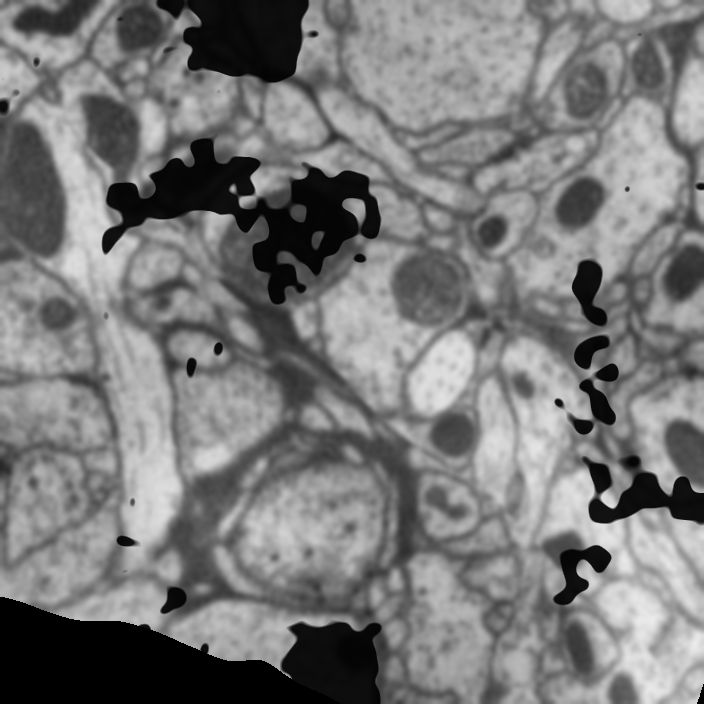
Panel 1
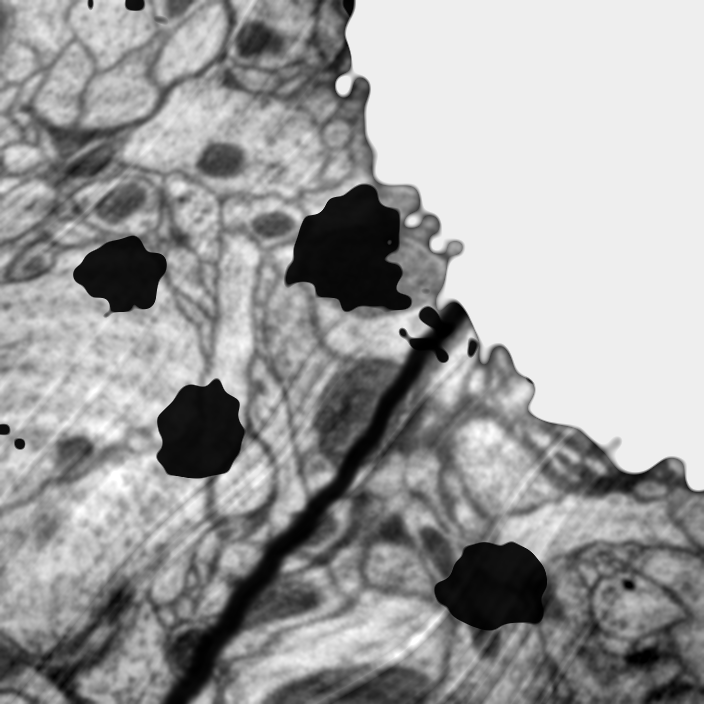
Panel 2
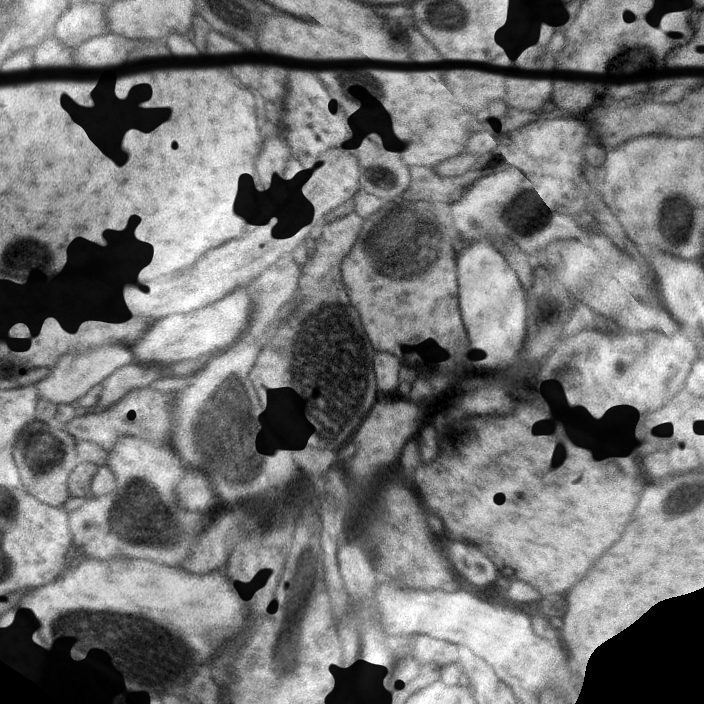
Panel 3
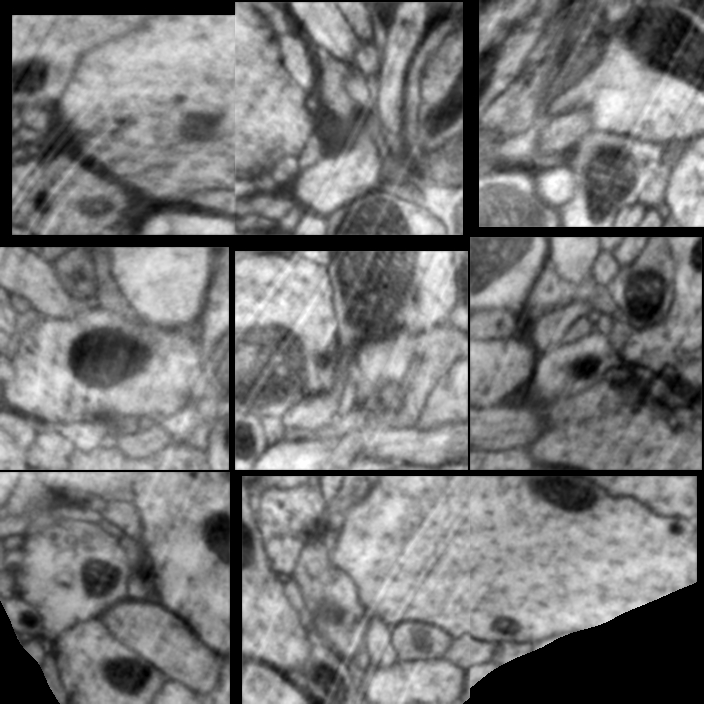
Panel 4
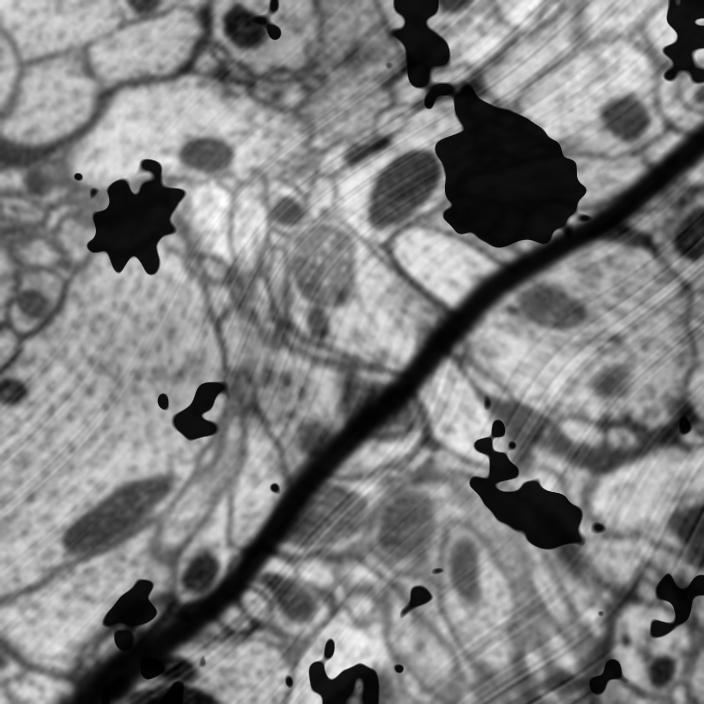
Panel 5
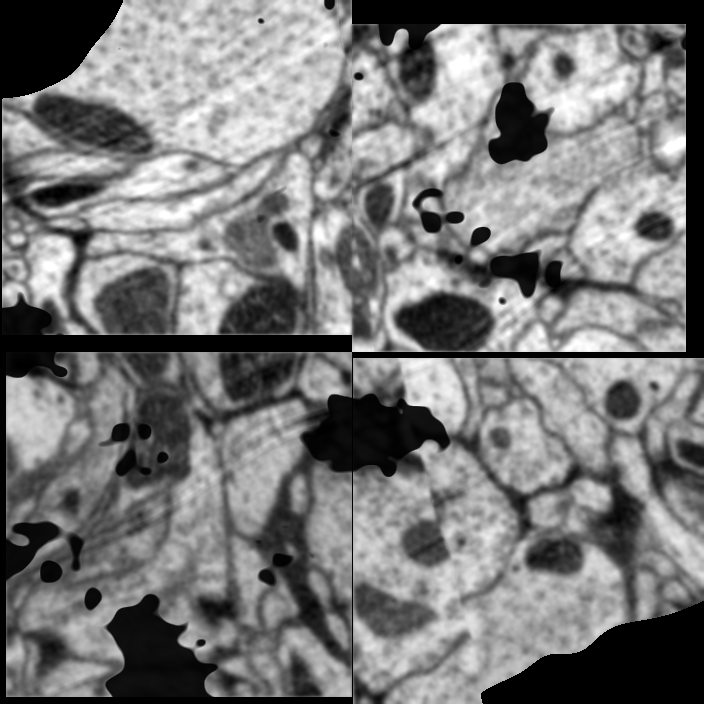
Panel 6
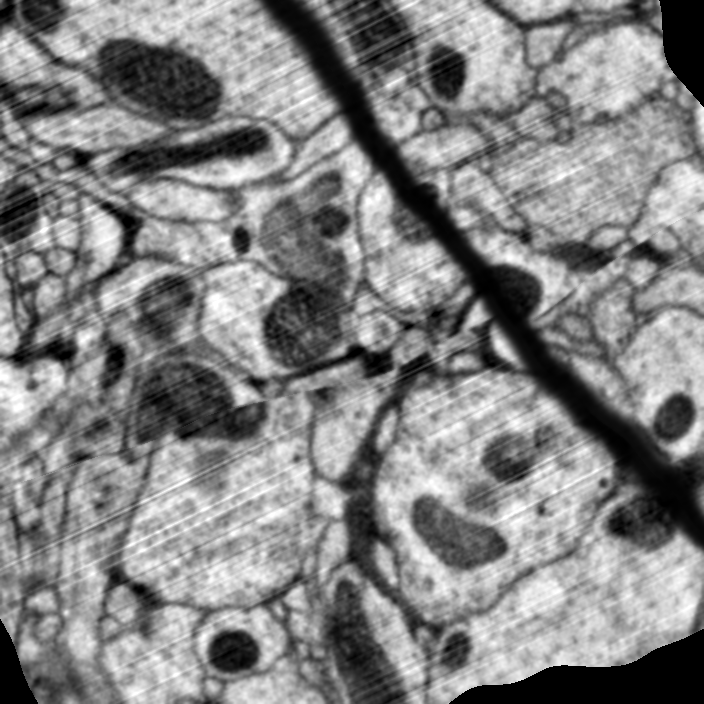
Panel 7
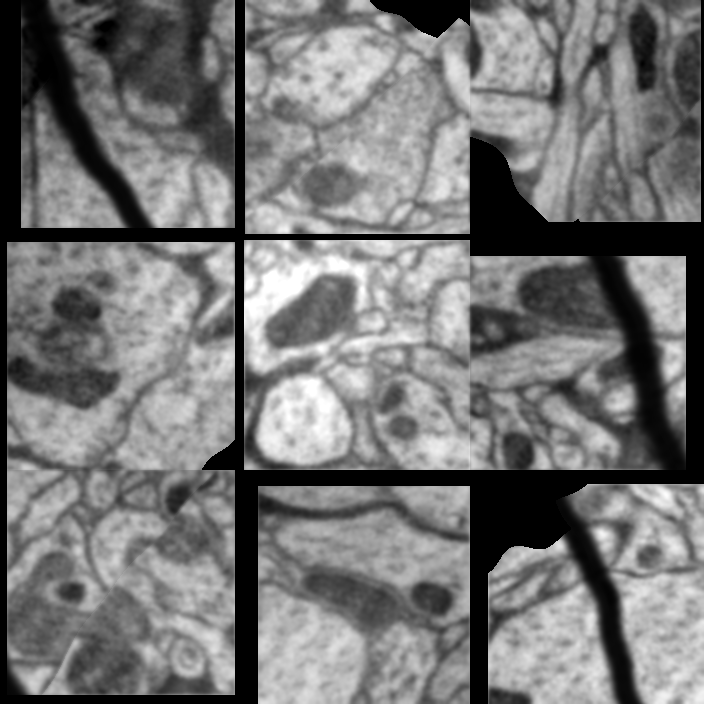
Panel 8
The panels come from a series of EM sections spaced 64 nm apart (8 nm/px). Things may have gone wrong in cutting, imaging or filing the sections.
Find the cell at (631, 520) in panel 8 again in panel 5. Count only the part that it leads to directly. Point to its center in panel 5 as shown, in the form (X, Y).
(41, 292)

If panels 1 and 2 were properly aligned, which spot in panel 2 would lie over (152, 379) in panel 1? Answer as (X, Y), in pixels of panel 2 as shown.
(500, 534)

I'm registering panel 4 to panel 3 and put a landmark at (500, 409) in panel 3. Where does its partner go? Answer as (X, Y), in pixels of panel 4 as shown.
(201, 187)

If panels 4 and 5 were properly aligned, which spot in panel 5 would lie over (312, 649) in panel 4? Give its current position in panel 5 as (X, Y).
(89, 179)

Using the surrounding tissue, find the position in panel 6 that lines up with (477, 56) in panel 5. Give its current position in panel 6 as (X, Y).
(600, 268)

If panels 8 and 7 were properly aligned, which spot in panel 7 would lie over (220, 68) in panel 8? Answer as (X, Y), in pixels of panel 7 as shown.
(388, 447)

